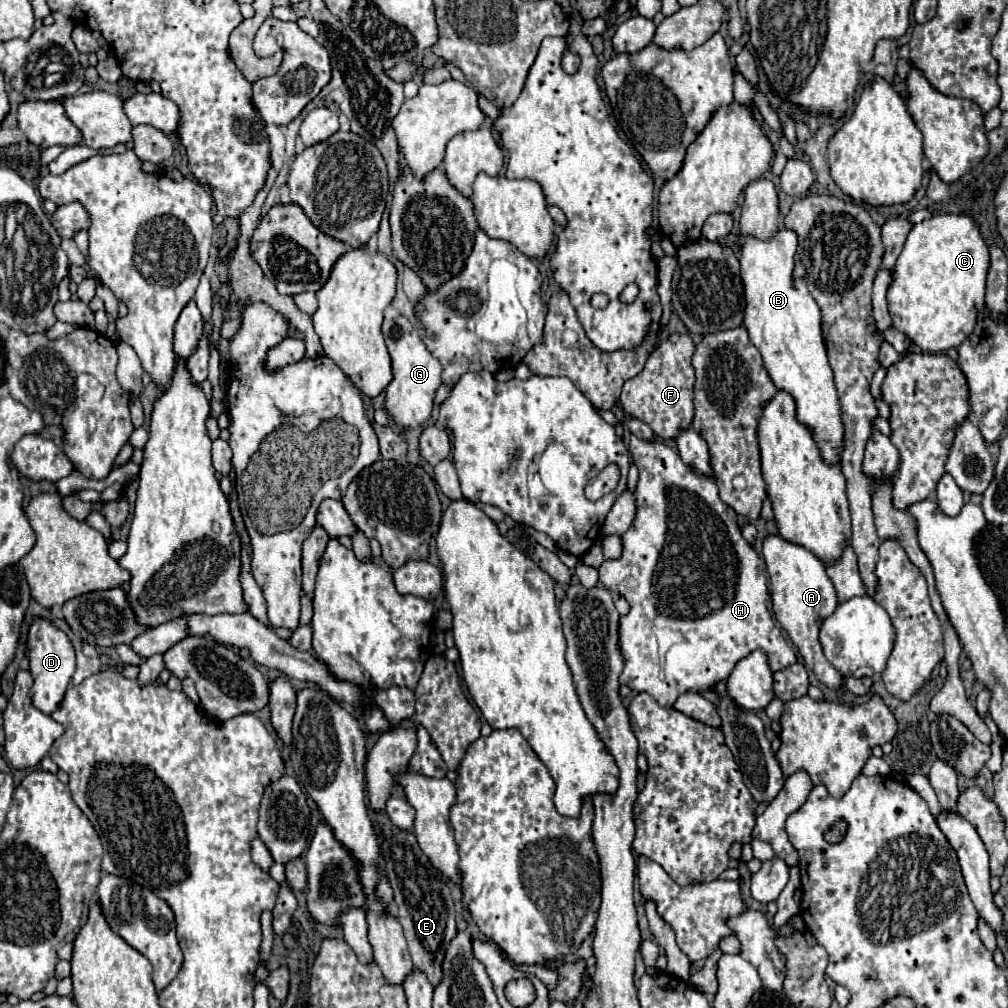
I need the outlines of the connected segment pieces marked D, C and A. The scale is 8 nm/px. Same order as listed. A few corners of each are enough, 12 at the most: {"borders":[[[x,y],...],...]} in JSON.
{"borders":[[[47,620],[29,630],[33,706],[53,714],[75,672],[73,646]],[[971,216],[915,224],[891,270],[893,326],[957,348],[985,304]],[[779,534],[763,540],[775,618],[819,682],[843,676],[819,624],[837,592],[825,564]]]}

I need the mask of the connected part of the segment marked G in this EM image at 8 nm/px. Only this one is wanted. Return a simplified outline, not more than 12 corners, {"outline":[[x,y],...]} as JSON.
{"outline":[[405,316],[385,320],[385,408],[401,428],[431,416],[441,364]]}

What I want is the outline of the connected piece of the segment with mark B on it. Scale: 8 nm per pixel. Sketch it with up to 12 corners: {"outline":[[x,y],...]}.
{"outline":[[797,234],[745,236],[743,326],[825,462],[843,422]]}

